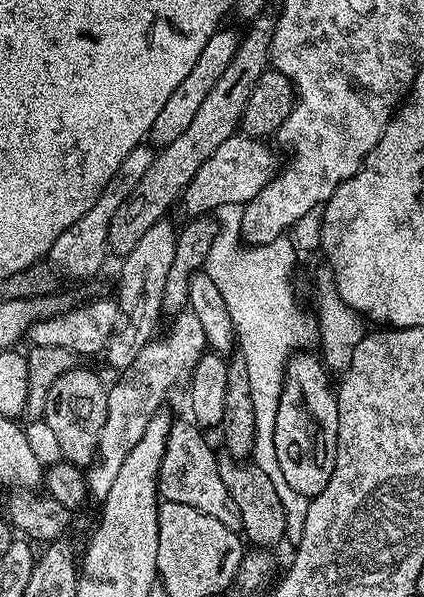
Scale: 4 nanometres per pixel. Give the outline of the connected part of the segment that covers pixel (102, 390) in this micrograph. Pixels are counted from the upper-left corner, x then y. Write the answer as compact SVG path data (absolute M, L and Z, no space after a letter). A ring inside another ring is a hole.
M81 365L63 373L51 385L45 398L43 418L51 425L55 437L59 441L62 460L85 469L97 454L97 442L100 430L107 418L107 387L93 371L84 371Z

